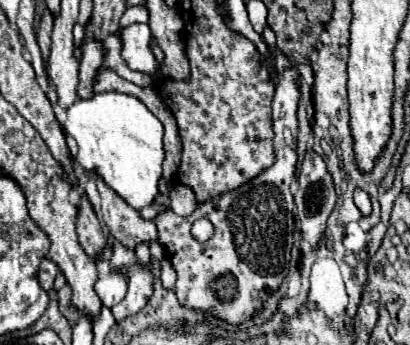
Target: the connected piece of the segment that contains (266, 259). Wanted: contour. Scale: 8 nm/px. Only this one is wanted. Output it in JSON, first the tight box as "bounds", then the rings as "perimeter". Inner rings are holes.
{"bounds":[154,70,298,326],"perimeter":[[[286,70],[280,74],[280,82],[274,92],[272,100],[272,130],[274,130],[274,156],[276,162],[246,182],[244,186],[230,190],[228,194],[222,194],[220,198],[212,198],[208,202],[202,202],[196,206],[196,210],[190,216],[178,216],[172,210],[160,212],[154,222],[158,226],[158,244],[164,248],[168,260],[172,262],[178,280],[174,286],[174,292],[182,306],[194,308],[196,312],[202,310],[202,314],[212,314],[214,318],[220,318],[226,324],[238,326],[250,318],[256,316],[258,310],[262,310],[266,294],[274,284],[282,284],[290,270],[290,252],[292,252],[292,236],[294,236],[294,198],[290,192],[290,184],[296,174],[296,146],[286,142],[286,128],[296,126],[298,132],[298,120],[296,120],[296,104],[298,104],[298,72]],[[200,218],[206,218],[214,226],[214,234],[206,242],[198,242],[192,236],[192,224]]]}

